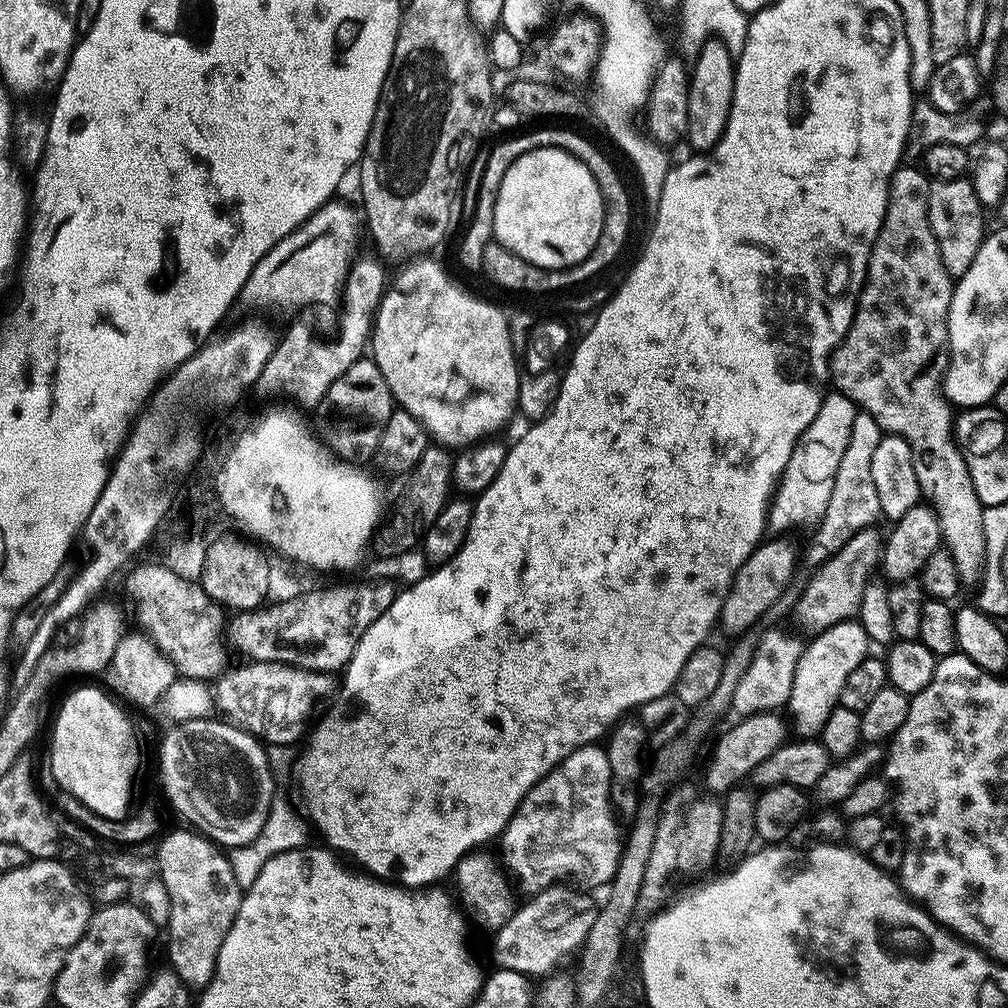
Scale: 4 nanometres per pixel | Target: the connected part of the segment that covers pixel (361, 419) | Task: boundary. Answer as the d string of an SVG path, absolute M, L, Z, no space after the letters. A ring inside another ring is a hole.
M361 358L352 363L350 370L346 370L346 374L342 374L342 378L338 378L338 382L330 386L330 390L326 390L318 412L328 420L337 420L336 428L340 433L336 436L335 451L339 459L348 462L353 459L352 451L360 456L375 457L382 430L386 430L386 422L390 422L393 410L392 391L390 386L386 386L382 370L378 370L372 359Z

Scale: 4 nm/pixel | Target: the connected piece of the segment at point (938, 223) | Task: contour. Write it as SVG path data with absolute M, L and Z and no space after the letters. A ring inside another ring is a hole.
M971 179L937 180L928 189L930 230L938 242L942 266L946 266L946 270L954 278L966 274L966 270L970 270L970 262L974 262L974 254L978 254L980 243L986 235L984 212L985 205L980 203Z

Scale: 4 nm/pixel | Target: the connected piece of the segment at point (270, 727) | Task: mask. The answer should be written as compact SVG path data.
M254 660L244 662L241 668L229 667L215 681L214 702L231 723L251 732L265 745L288 746L284 744L292 744L300 735L305 735L304 723L313 719L312 711L316 703L324 699L327 701L337 691L337 681L332 679L334 676L331 672L316 672L282 662Z

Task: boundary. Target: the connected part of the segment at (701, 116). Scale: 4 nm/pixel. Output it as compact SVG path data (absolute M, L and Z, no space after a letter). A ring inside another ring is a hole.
M709 38L699 45L696 61L690 64L688 81L688 130L686 144L700 154L707 154L722 138L726 130L726 122L730 118L732 99L734 98L734 82L736 81L736 65L733 55L721 39Z

